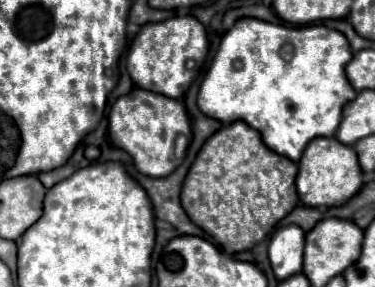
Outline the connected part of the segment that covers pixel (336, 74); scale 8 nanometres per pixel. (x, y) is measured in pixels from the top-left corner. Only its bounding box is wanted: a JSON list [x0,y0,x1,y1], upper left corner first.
[197,17,357,161]

